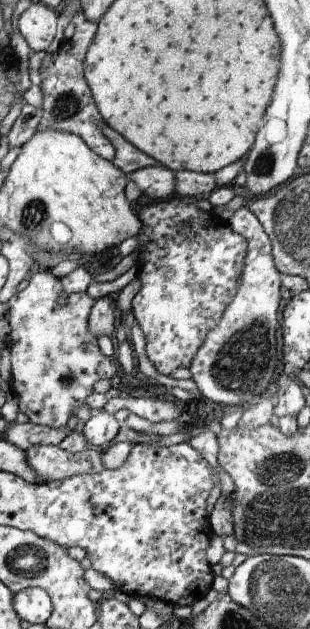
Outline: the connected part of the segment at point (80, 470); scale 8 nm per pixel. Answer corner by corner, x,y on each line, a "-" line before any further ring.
34,445
24,451
24,457
41,482
64,481
105,470
101,451
91,448
80,453
68,453
56,445

